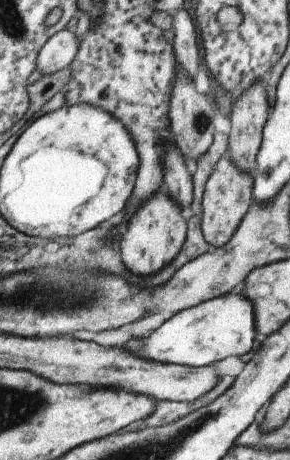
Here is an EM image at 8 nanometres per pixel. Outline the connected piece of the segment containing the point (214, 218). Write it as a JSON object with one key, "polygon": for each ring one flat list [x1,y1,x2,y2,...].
{"polygon":[[223,152,202,193,200,230,203,239,212,248,219,248,233,235,241,220,245,217,251,205,252,174,241,172,233,160,229,158,229,152]]}

